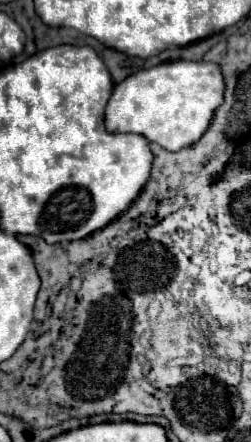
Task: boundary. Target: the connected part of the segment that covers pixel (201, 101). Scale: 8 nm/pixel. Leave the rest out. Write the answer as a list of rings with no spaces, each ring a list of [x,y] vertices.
[[[173,60],[147,70],[139,70],[115,86],[105,110],[105,128],[109,132],[143,134],[165,150],[177,152],[195,144],[207,130],[213,112],[223,102],[223,74],[213,62]]]

